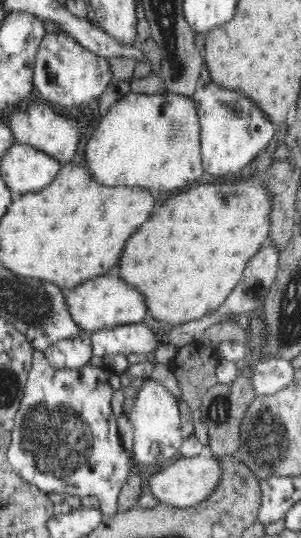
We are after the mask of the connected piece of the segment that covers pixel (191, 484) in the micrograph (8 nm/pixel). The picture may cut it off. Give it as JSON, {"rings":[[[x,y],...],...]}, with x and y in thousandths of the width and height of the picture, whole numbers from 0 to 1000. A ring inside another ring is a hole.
{"rings":[[[681,840],[631,851],[601,848],[585,857],[565,857],[565,864],[525,879],[505,879],[492,887],[492,909],[505,909],[505,920],[525,935],[625,946],[704,920],[724,905],[728,883],[728,855],[711,846]]]}

